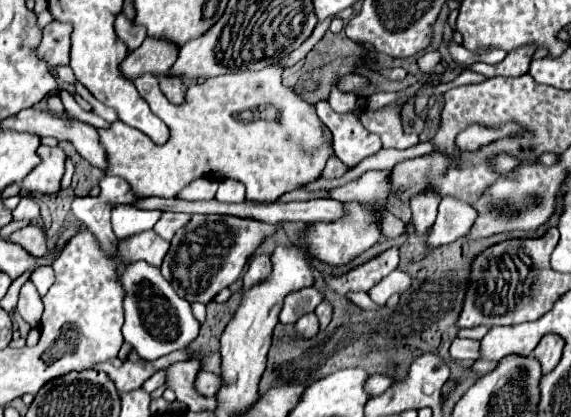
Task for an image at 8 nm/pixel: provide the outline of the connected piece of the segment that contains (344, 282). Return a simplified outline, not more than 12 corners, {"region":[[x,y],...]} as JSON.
{"region":[[391,248],[367,264],[327,278],[337,294],[369,292],[399,264]]}

